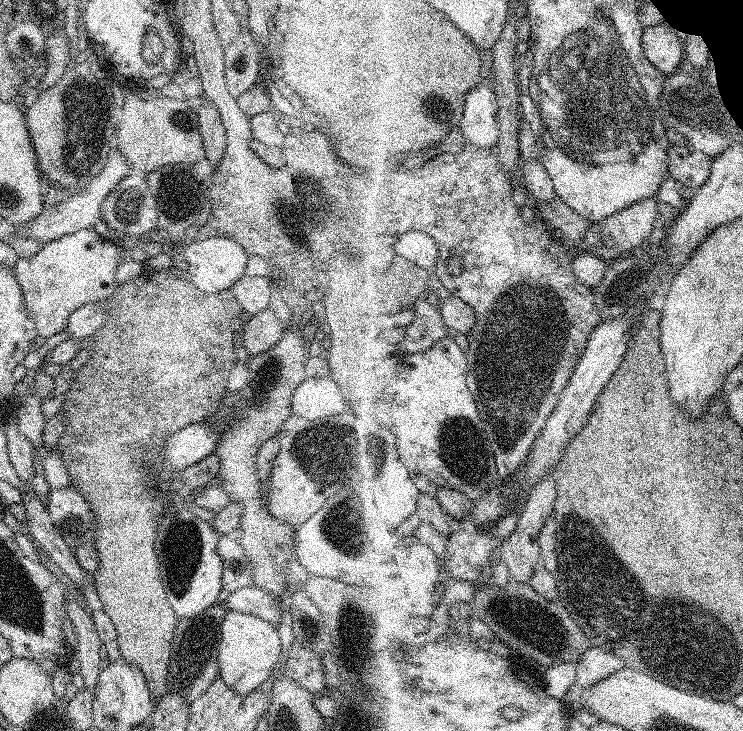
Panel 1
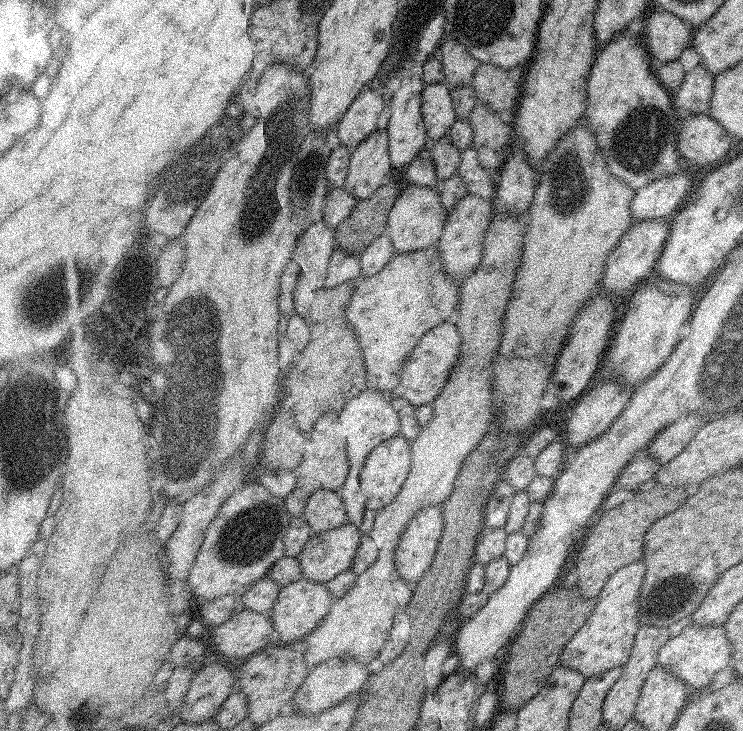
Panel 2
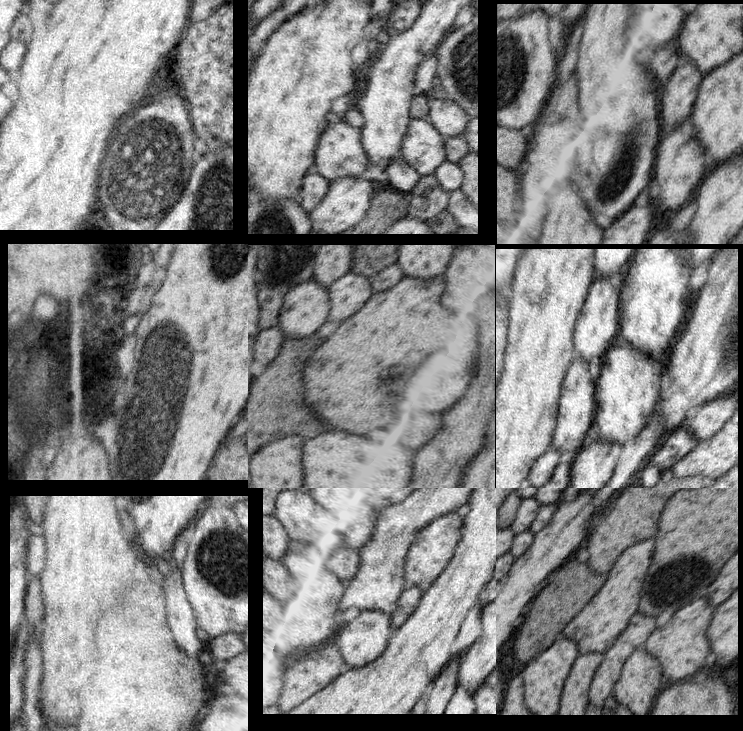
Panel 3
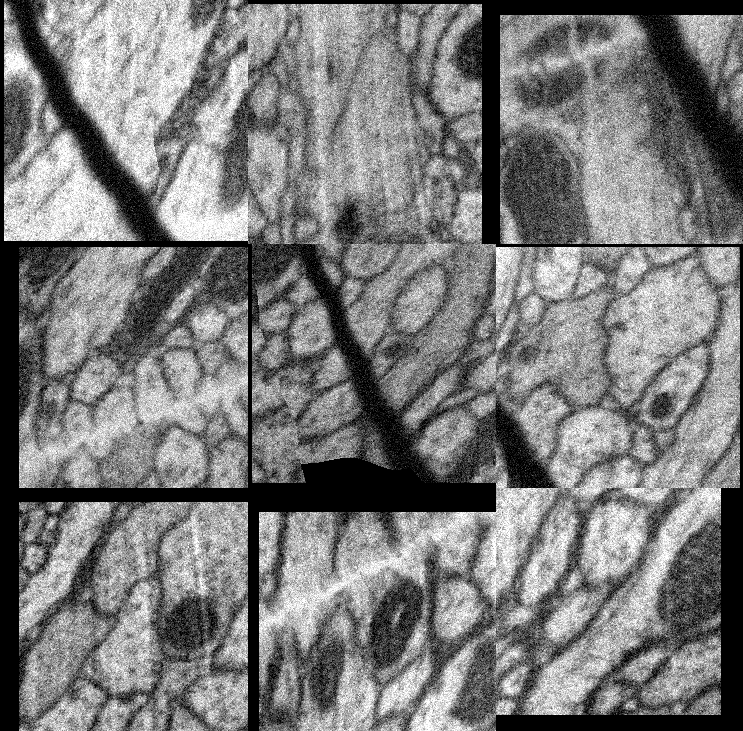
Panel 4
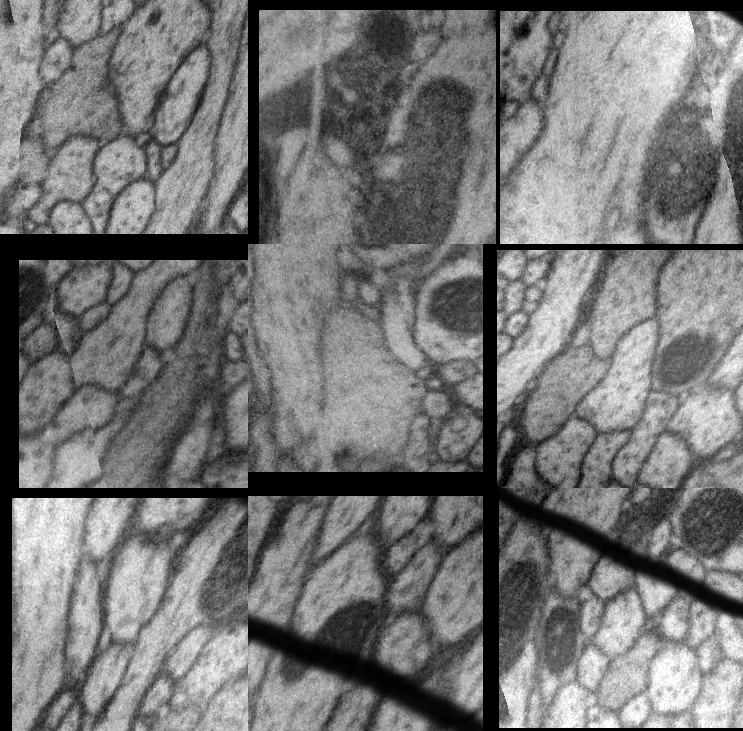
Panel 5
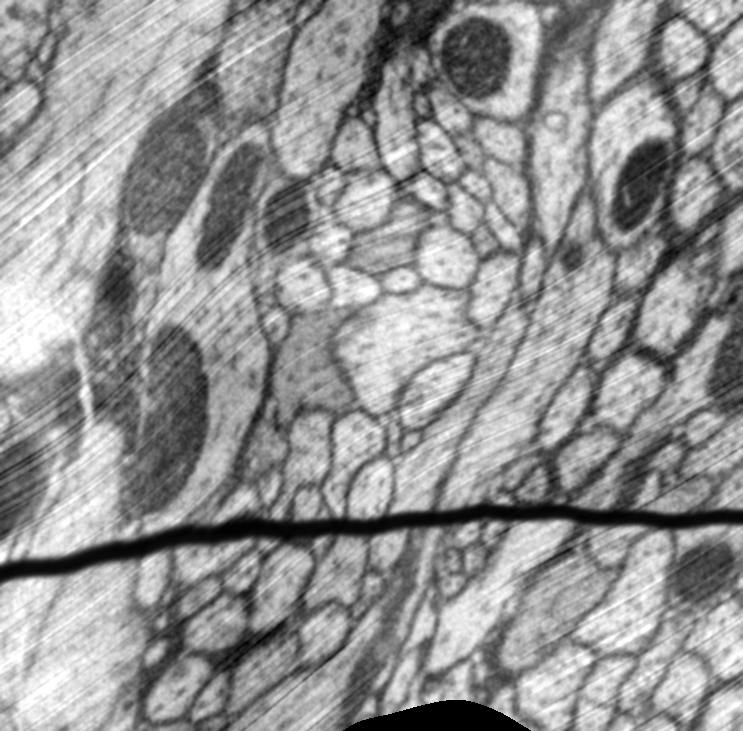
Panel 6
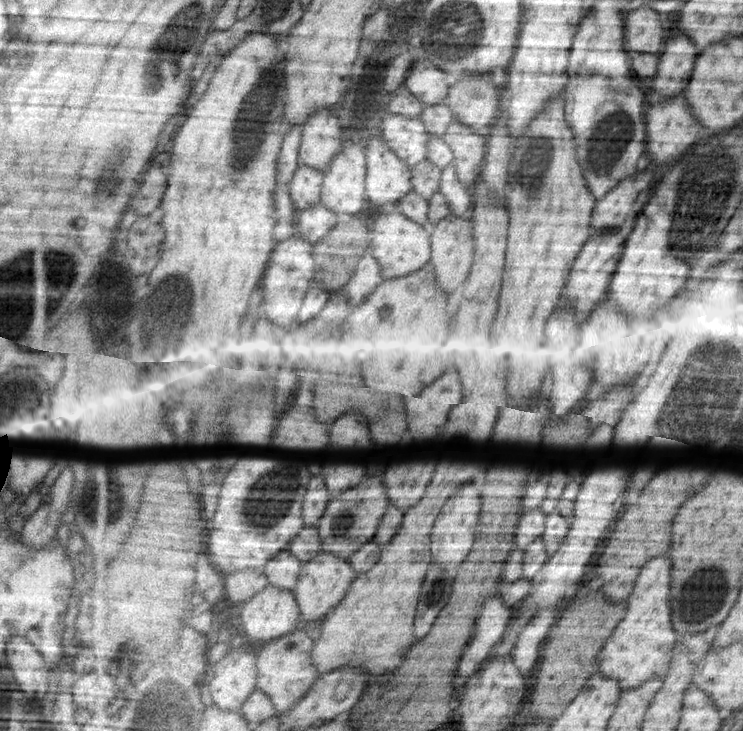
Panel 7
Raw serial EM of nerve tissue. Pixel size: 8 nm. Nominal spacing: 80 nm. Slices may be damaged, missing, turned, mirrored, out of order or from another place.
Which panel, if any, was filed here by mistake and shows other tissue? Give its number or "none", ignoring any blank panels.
1

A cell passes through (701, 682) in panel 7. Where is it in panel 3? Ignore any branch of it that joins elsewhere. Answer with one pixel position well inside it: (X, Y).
(680, 641)

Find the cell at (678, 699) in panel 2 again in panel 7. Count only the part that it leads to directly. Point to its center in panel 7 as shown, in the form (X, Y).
(698, 730)

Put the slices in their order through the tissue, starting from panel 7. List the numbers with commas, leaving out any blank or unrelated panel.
7, 4, 2, 5, 6, 3

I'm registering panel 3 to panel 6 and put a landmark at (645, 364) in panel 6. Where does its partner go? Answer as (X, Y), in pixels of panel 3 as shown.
(641, 350)

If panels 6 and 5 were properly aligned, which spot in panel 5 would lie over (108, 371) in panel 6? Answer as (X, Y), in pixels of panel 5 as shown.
(347, 107)

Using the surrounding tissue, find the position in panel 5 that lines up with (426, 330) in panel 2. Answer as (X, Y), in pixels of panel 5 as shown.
(184, 57)

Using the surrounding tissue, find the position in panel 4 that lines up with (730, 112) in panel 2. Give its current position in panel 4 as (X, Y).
(486, 583)

